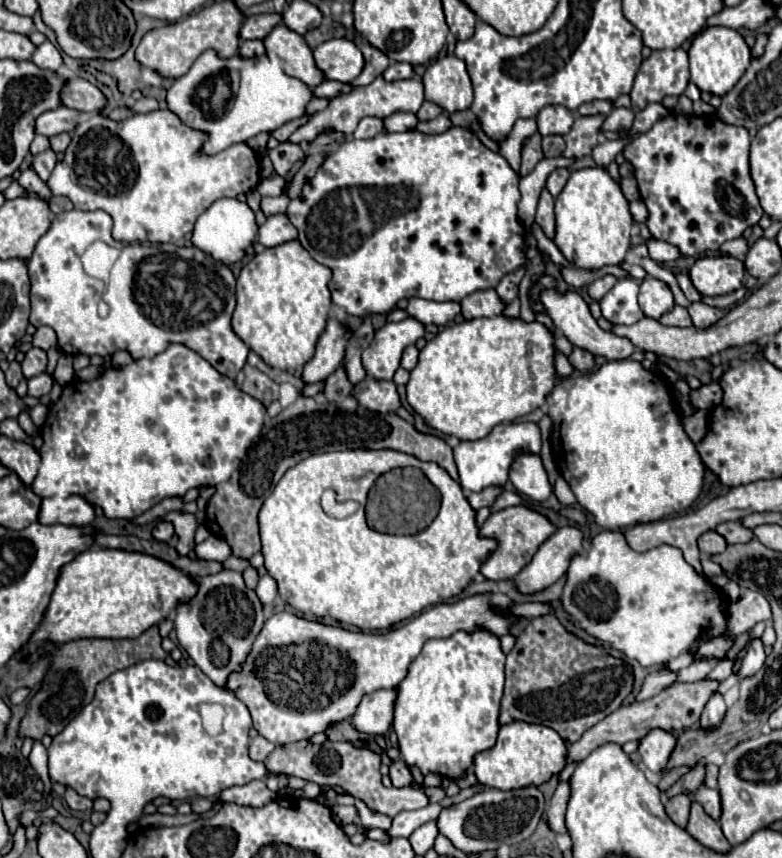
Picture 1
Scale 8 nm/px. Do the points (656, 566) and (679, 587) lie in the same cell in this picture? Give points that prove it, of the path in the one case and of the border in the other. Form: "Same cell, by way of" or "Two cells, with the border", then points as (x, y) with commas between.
Same cell, by way of (667, 578)

